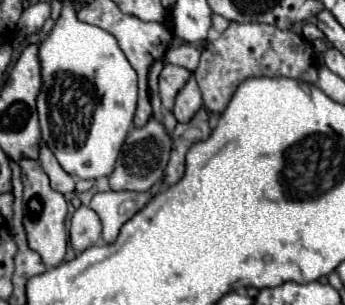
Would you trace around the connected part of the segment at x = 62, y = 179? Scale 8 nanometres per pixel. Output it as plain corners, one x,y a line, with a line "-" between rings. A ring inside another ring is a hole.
40,145
40,165
44,167
44,173
48,175
48,179
50,179
50,187
54,189
54,191
60,191
62,195
66,195
66,193
74,193
74,183
76,183
76,179
72,177
72,175
68,175
62,167
60,167
60,163
56,161
56,157
52,155
52,151
46,147
46,145

